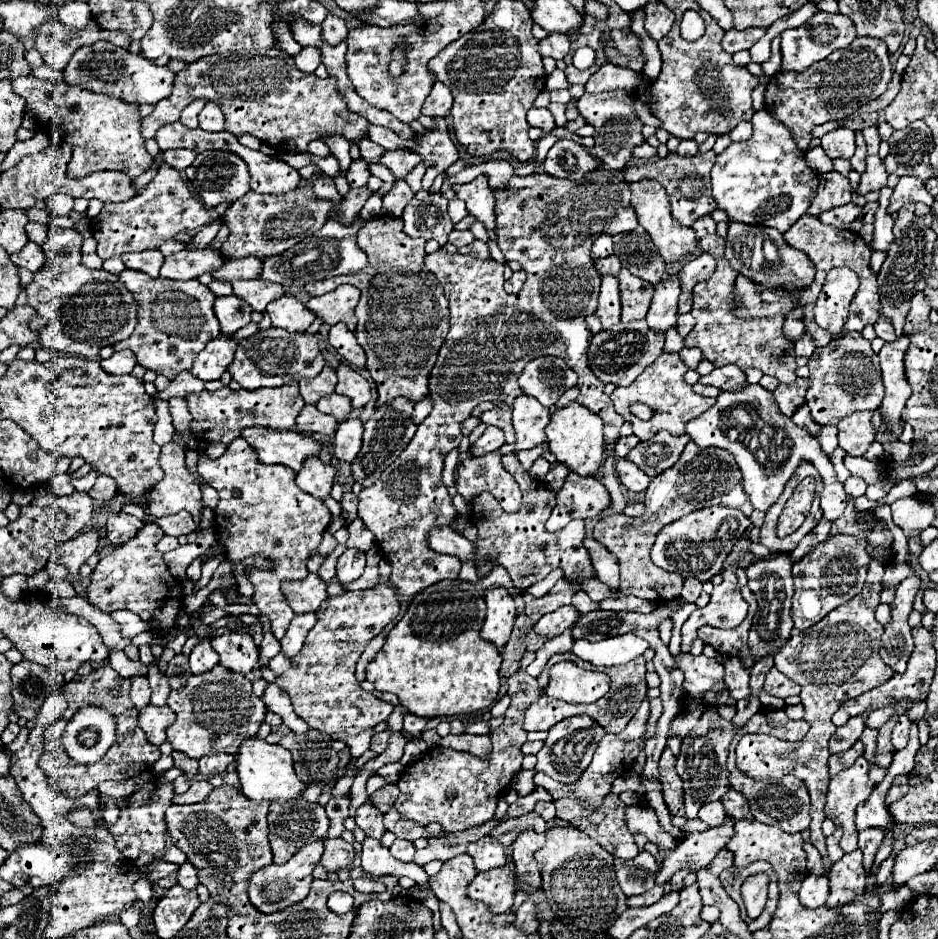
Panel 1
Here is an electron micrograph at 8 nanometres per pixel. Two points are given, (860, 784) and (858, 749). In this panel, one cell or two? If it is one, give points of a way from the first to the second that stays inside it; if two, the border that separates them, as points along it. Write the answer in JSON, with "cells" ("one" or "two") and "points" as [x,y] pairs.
{"cells":"two","points":[[831,776],[844,769],[848,769],[848,767],[851,767],[856,762],[858,757],[863,756]]}

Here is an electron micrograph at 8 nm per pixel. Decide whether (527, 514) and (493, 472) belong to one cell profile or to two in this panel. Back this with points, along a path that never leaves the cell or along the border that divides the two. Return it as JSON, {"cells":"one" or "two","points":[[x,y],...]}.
{"cells":"two","points":[[485,493],[491,493],[507,512],[515,513],[521,507],[519,485],[515,482],[514,476],[504,469],[501,462],[502,455]]}

